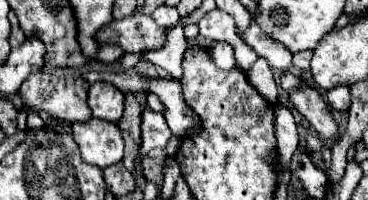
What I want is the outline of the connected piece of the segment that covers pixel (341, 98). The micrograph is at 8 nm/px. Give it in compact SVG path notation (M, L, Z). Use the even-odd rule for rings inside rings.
M336 86L334 90L326 92L326 102L334 110L348 110L350 108L350 88L348 86Z

